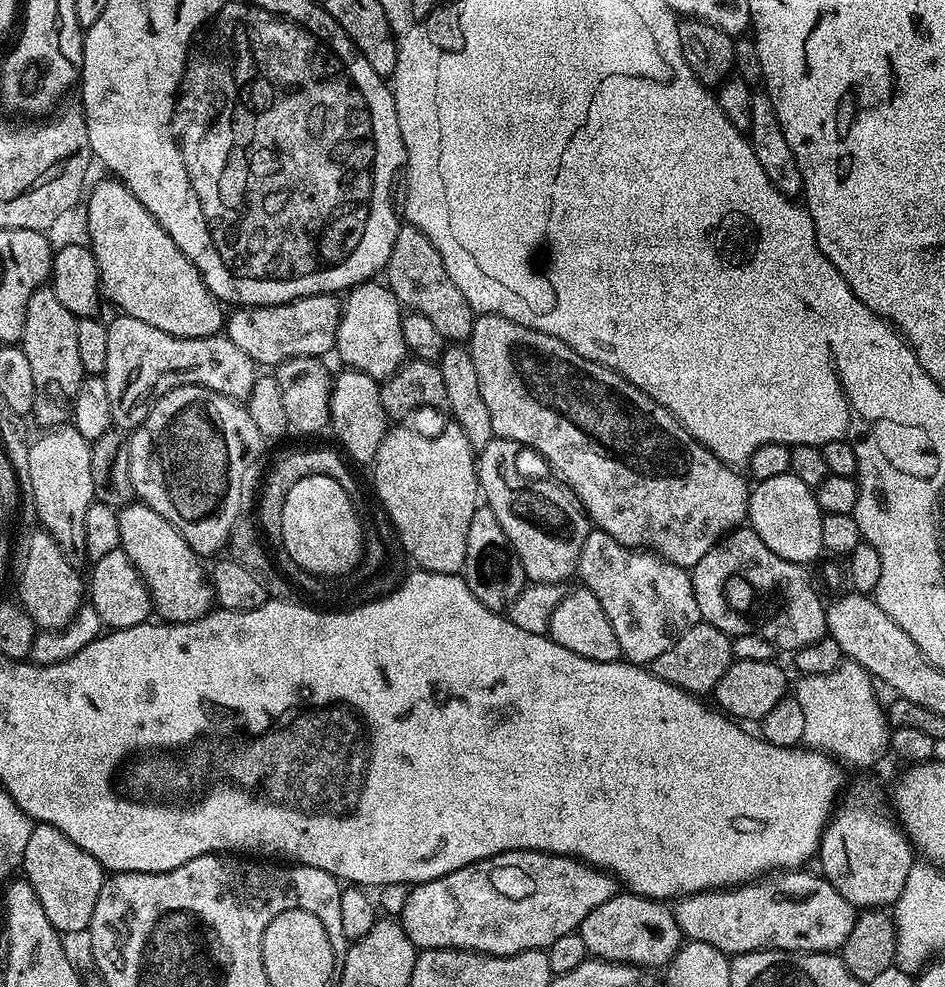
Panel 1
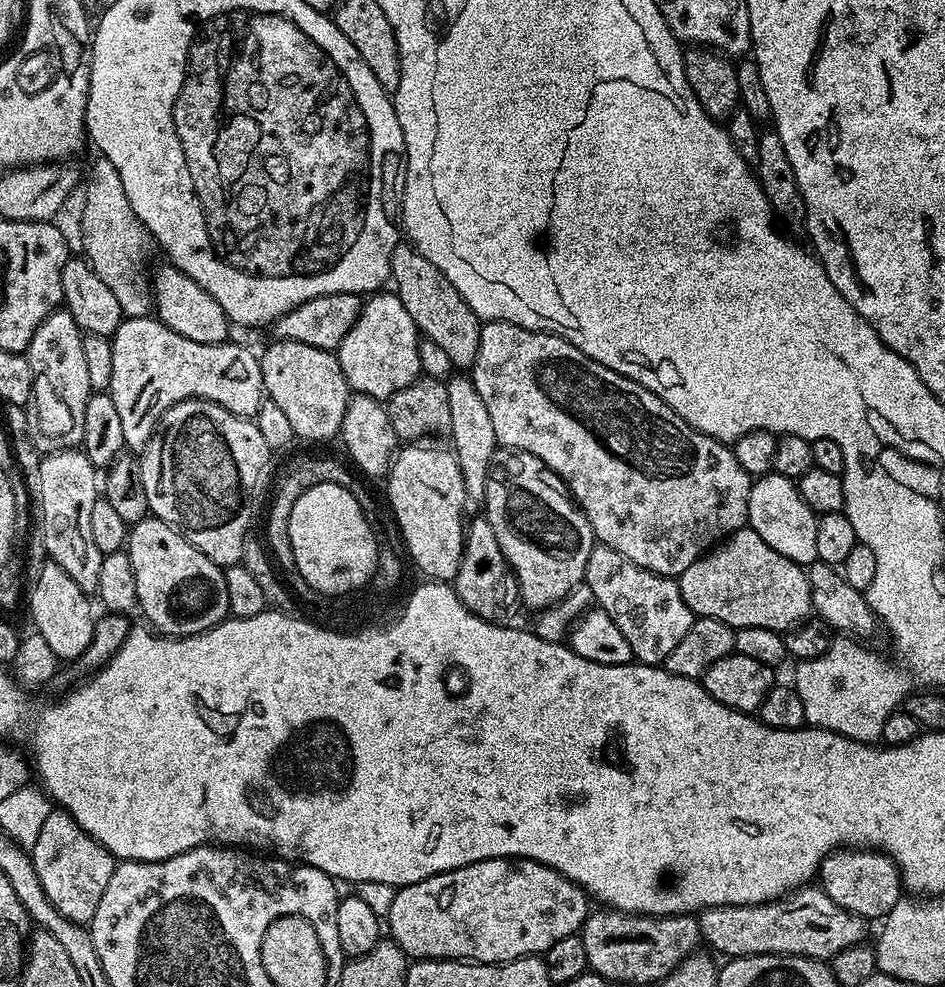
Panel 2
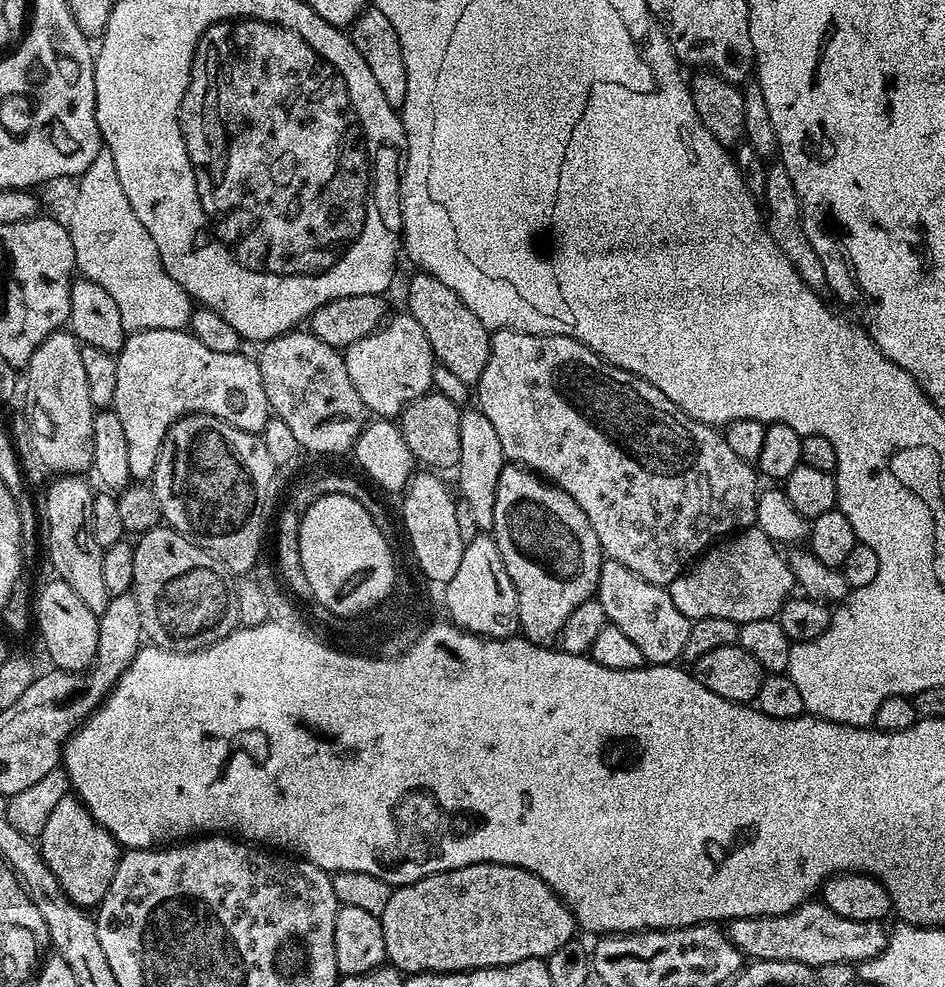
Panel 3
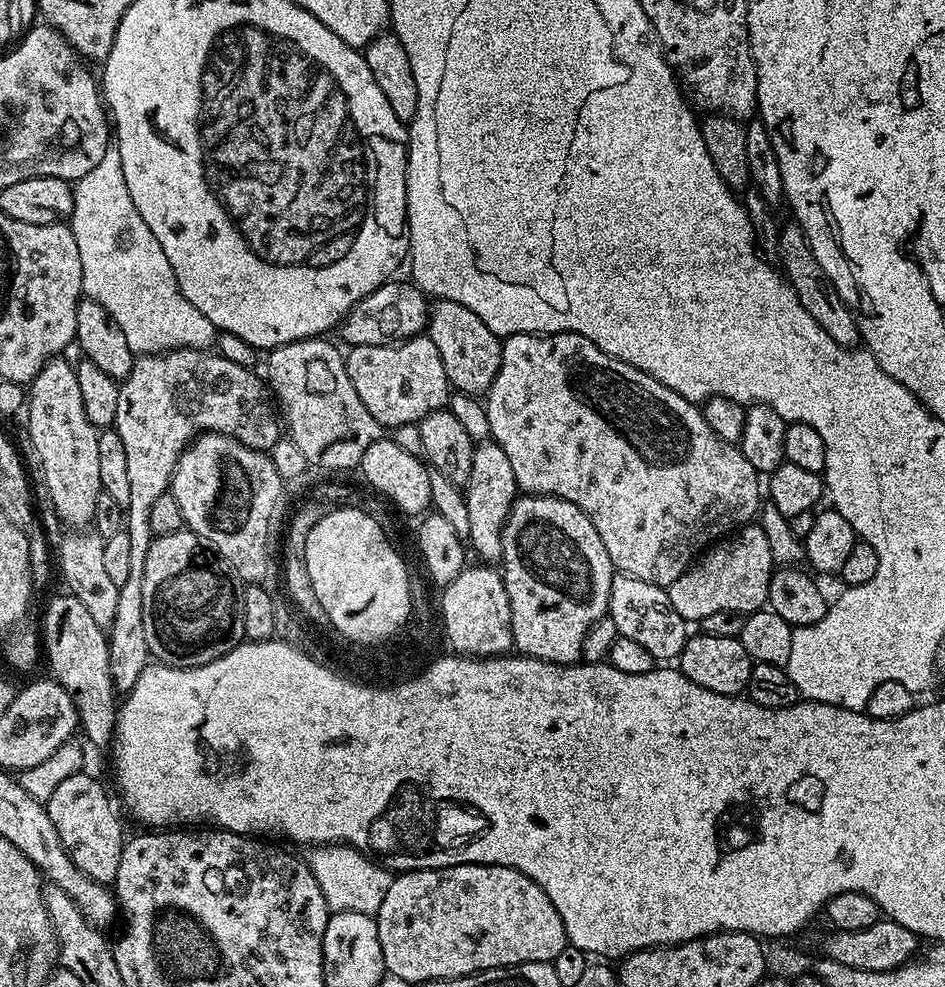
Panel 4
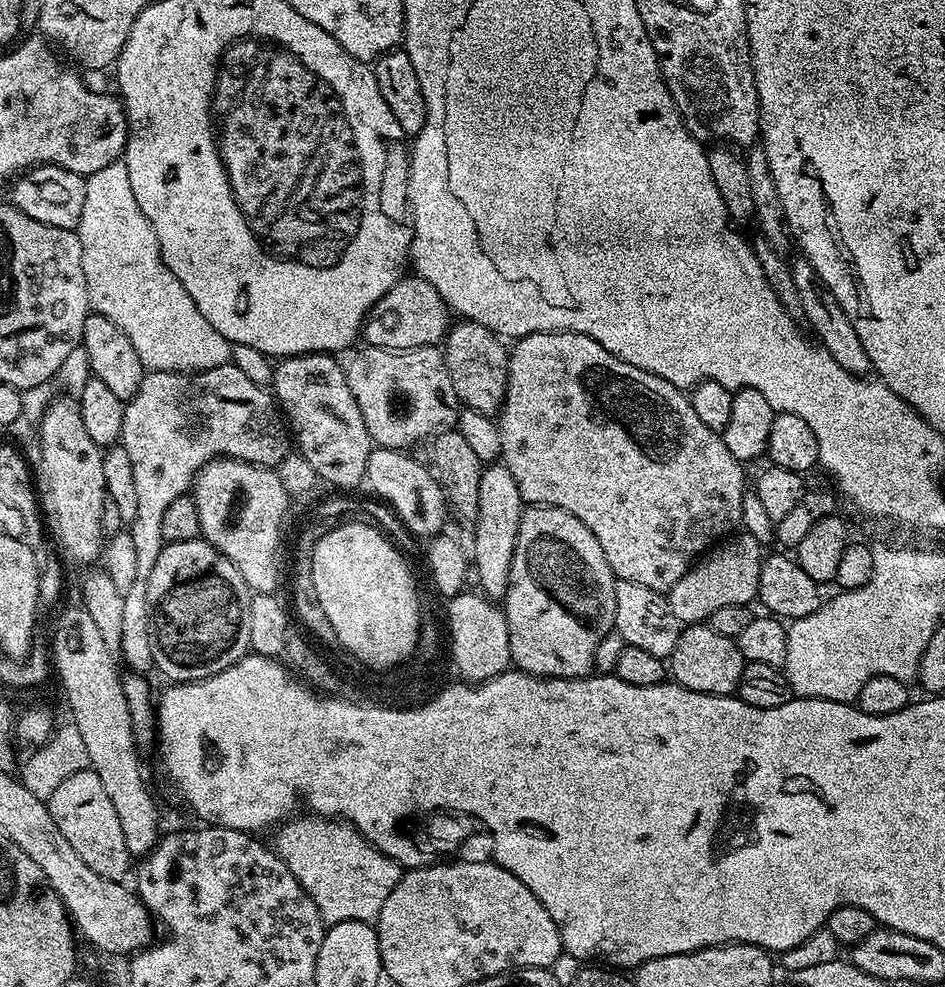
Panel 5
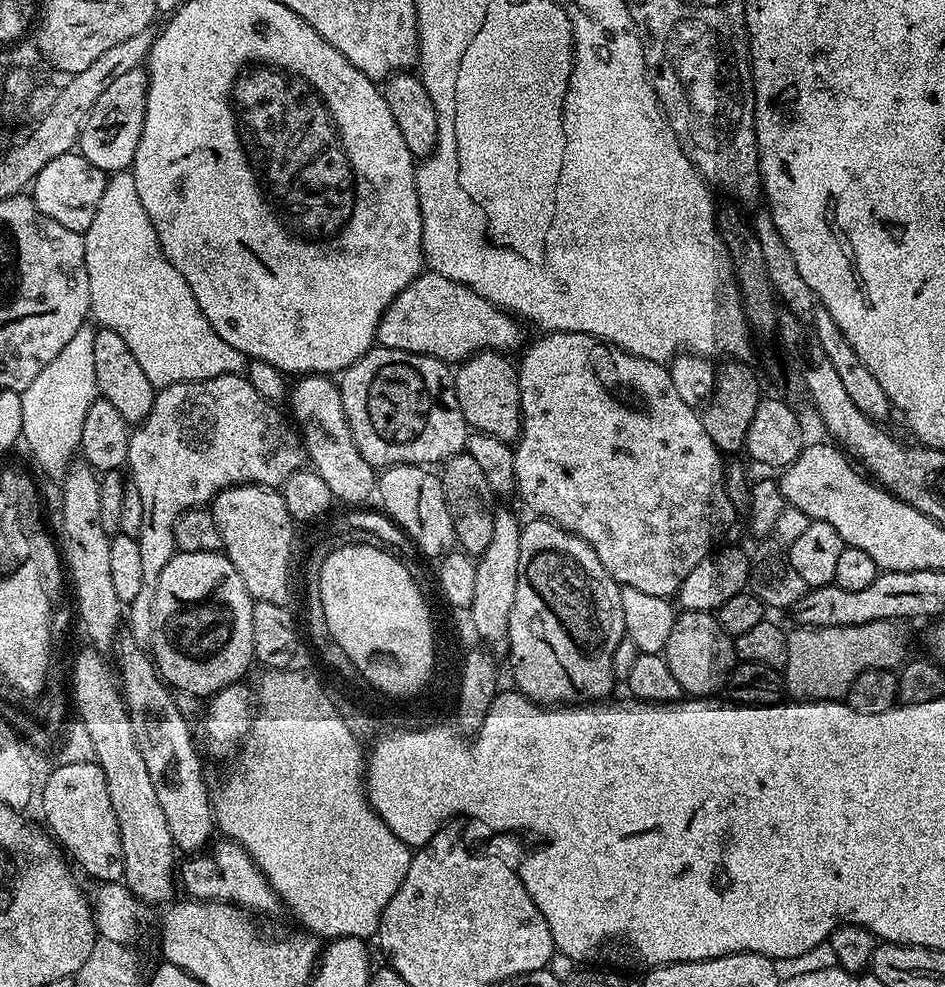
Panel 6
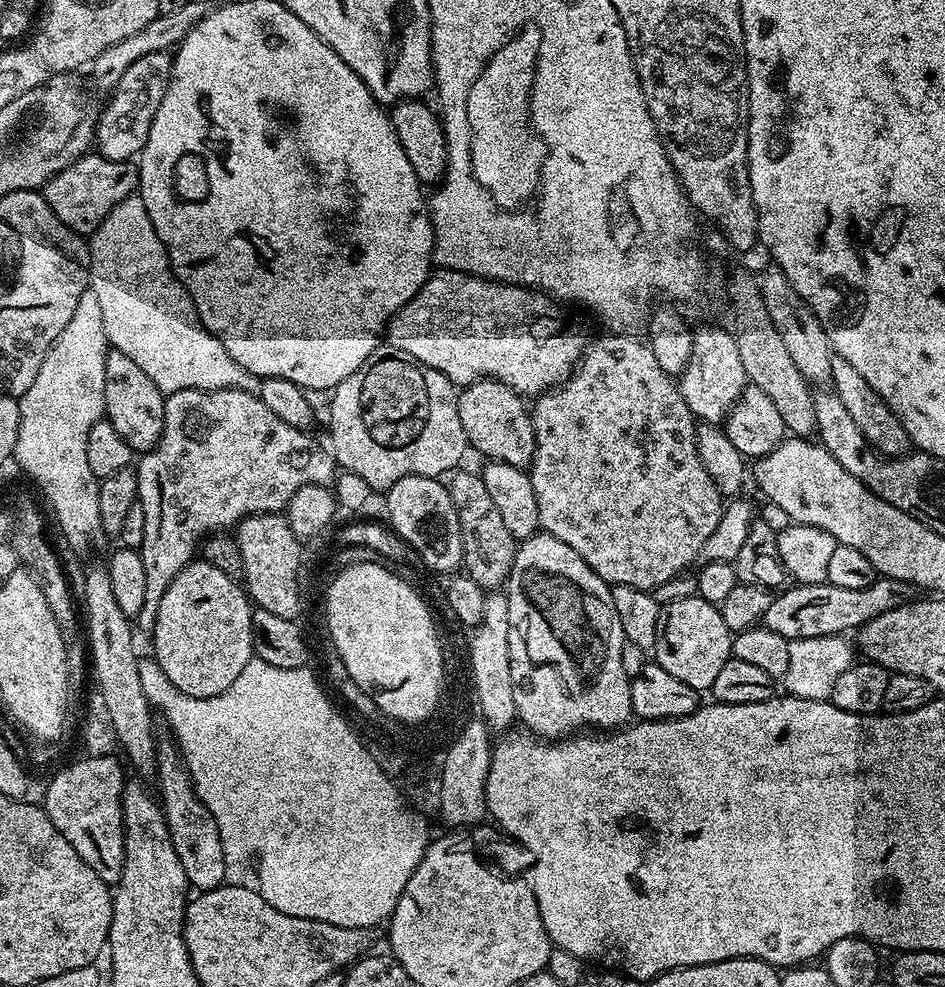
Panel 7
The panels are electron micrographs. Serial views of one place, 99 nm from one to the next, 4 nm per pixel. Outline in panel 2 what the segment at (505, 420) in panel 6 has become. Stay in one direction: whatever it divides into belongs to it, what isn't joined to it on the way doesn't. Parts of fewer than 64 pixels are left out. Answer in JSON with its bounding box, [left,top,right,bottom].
[390,242,482,369]

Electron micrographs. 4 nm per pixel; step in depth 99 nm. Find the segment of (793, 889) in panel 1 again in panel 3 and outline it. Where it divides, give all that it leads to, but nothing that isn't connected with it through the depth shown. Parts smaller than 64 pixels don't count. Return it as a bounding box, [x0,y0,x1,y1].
[726,902,885,970]

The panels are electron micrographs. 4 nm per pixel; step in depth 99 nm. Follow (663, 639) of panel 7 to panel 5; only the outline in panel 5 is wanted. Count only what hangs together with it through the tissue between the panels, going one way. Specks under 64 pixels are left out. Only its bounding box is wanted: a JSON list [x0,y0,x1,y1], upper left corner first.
[670,623,745,696]

